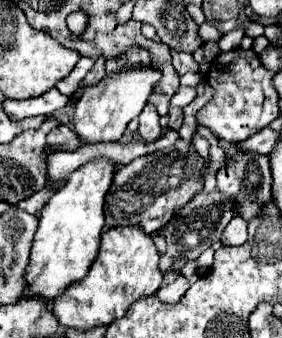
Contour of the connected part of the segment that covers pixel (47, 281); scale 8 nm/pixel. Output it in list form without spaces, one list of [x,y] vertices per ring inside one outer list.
[[[105,158],[93,160],[91,164],[77,168],[69,176],[67,184],[61,190],[57,190],[45,204],[39,216],[39,228],[33,240],[29,266],[25,272],[27,292],[23,292],[23,298],[37,296],[53,302],[65,292],[67,286],[87,276],[89,266],[97,256],[99,238],[105,222],[103,202],[115,170],[117,168]]]

